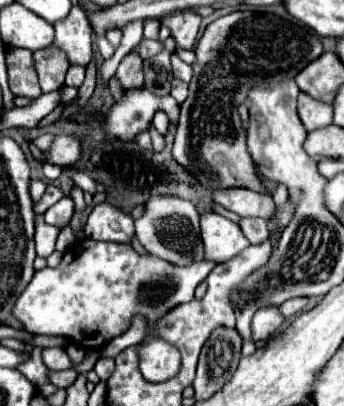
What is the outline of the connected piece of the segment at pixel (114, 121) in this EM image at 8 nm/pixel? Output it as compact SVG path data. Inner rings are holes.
M129 89L123 101L117 101L105 115L105 131L117 139L135 139L139 131L147 130L153 113L163 109L171 121L177 121L179 103L167 97L155 97L147 89Z

